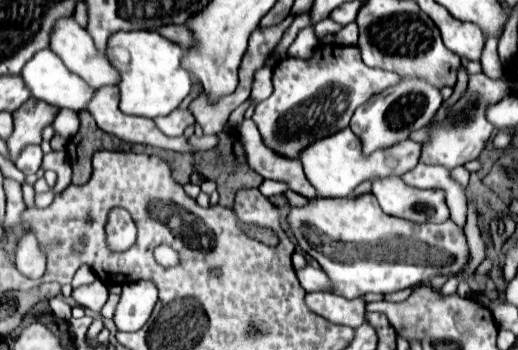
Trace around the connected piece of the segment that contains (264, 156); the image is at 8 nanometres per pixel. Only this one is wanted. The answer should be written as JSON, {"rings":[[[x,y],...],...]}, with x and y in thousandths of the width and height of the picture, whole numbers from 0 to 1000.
{"rings":[[[475,337],[459,366],[459,377],[463,389],[471,389],[471,423],[486,486],[494,486],[506,509],[556,526],[556,537],[564,537],[568,549],[591,566],[610,560],[610,543],[595,526],[587,503],[579,457],[564,457],[517,423],[506,406],[506,389],[486,340]]]}

